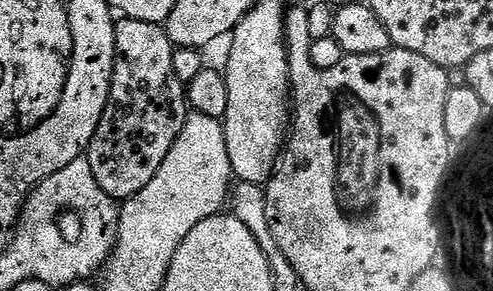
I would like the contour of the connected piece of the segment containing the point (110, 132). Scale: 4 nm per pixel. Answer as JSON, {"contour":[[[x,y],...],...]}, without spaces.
{"contour":[[[129,17],[117,20],[112,86],[98,131],[86,150],[98,187],[117,201],[128,200],[146,187],[158,175],[162,159],[170,155],[189,112],[185,82],[174,75],[174,46],[167,28]]]}

